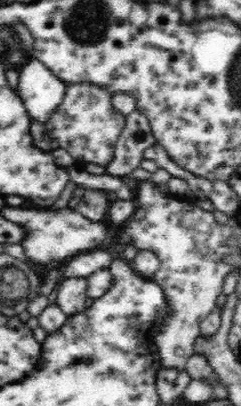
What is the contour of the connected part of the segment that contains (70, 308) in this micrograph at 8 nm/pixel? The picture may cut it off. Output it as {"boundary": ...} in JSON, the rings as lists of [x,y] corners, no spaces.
{"boundary":[[[61,277],[57,288],[56,303],[63,309],[65,316],[73,315],[89,306],[90,299],[86,295],[88,277]]]}

